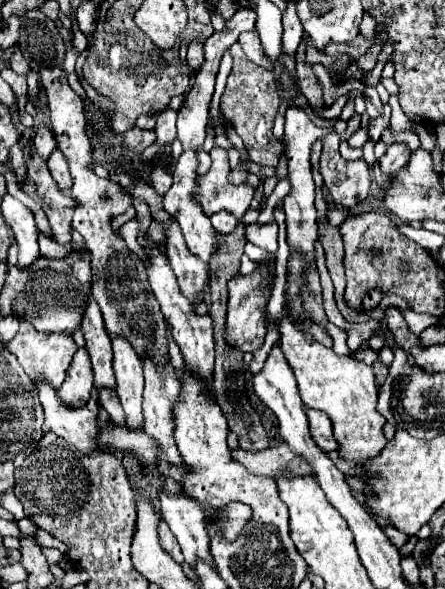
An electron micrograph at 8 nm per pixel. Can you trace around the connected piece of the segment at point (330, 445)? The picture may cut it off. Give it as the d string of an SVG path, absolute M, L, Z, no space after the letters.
M308 409L306 415L310 421L312 439L318 443L318 447L324 451L336 451L336 439L332 435L332 423L330 423L328 415L324 415L324 411L316 411L316 409Z

